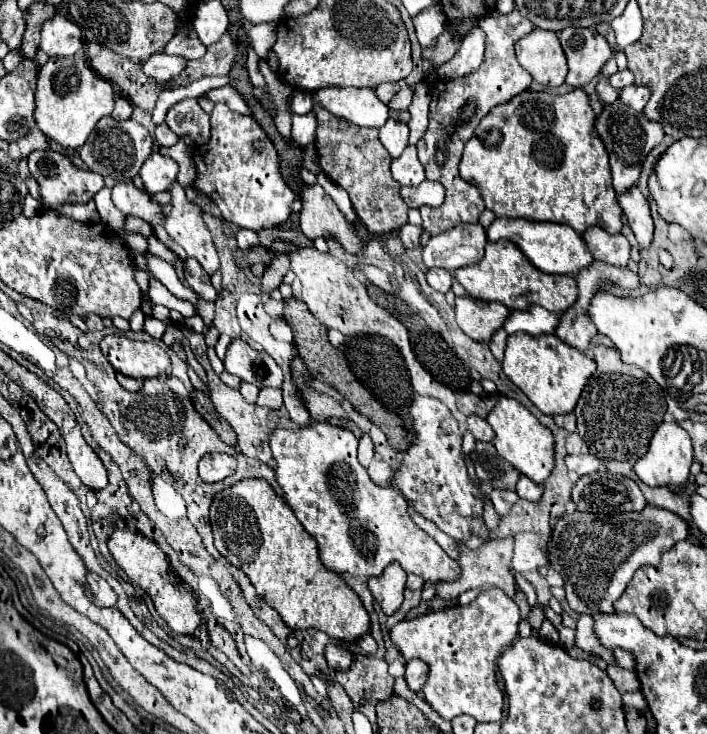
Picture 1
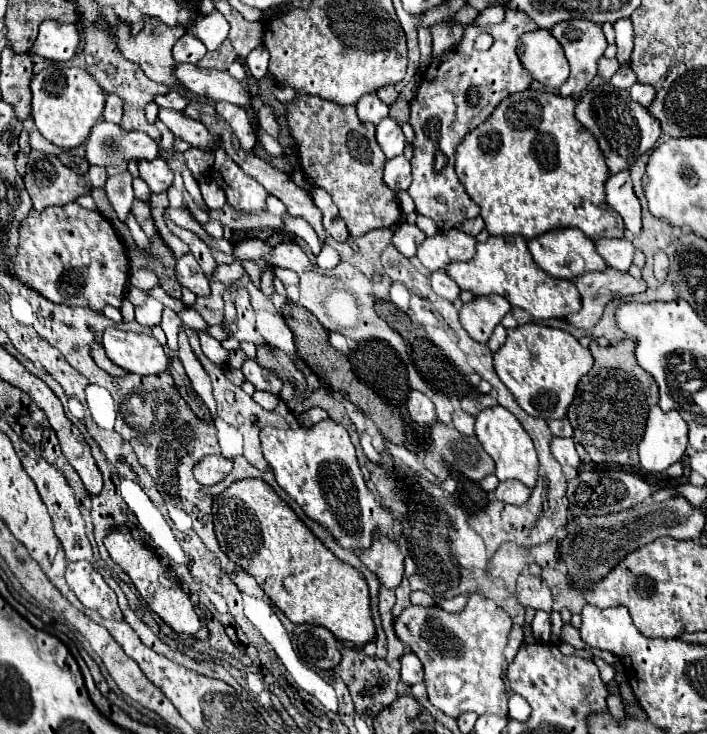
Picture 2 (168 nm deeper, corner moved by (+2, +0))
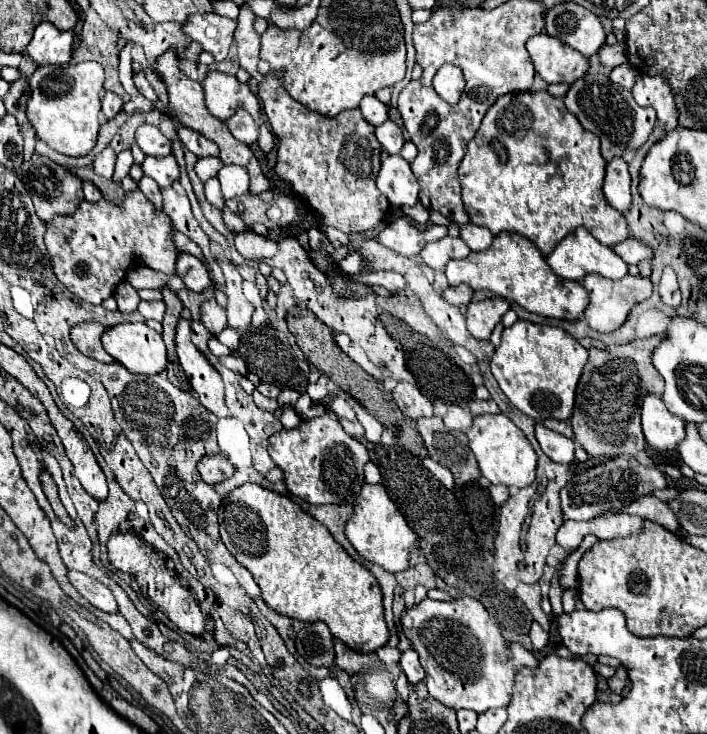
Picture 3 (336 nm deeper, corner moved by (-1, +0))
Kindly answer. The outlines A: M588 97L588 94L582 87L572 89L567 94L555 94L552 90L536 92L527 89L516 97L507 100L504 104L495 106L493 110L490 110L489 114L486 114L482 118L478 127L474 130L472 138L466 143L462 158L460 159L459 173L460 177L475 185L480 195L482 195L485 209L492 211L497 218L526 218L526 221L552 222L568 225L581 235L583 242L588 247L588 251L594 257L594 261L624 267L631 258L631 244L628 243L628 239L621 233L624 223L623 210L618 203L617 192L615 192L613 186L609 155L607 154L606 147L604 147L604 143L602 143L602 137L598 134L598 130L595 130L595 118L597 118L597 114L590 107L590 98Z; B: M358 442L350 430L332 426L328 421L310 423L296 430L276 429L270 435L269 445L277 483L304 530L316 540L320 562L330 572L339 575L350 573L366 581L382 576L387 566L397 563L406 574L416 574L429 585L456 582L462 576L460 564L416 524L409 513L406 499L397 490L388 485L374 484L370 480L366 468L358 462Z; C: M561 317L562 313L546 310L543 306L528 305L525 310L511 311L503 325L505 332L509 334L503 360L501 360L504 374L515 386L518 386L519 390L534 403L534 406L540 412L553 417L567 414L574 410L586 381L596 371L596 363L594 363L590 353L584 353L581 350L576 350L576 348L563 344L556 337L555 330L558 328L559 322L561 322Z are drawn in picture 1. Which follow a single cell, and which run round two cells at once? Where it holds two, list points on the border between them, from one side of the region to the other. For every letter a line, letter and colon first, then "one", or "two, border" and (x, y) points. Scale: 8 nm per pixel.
A: two, border (620, 233), (610, 233), (600, 225), (595, 224), (590, 225), (581, 235)
B: one
C: two, border (554, 334), (548, 333), (533, 337), (527, 333), (515, 332), (509, 335)

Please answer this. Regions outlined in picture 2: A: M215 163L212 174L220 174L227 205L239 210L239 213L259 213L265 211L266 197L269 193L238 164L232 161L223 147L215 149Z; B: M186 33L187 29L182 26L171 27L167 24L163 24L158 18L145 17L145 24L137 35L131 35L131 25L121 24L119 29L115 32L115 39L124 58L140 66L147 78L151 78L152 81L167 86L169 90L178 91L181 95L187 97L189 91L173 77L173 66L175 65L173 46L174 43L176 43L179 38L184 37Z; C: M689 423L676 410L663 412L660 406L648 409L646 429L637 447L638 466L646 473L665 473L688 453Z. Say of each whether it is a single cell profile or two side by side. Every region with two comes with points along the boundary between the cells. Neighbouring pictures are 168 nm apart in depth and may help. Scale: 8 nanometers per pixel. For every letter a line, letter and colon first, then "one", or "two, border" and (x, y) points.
A: one
B: one
C: one

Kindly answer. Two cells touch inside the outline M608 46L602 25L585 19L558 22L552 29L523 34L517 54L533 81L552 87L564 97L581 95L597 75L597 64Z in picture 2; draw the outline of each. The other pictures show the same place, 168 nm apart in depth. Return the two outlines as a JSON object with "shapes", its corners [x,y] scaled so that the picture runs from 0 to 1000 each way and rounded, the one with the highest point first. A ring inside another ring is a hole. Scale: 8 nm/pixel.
{"shapes":[[[[808,26],[789,30],[789,33],[781,35],[781,40],[777,40],[777,44],[795,61],[798,75],[803,80],[806,90],[803,108],[785,125],[798,132],[815,134],[815,131],[822,129],[830,121],[836,109],[844,102],[846,83],[849,79],[853,79],[853,74],[860,63],[851,34],[827,26]]],[[[762,40],[740,46],[731,74],[737,89],[747,95],[754,110],[784,123],[792,121],[806,102],[806,90],[795,61],[777,41]]]]}

